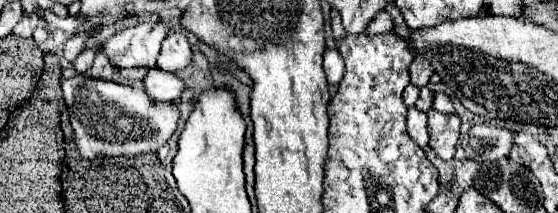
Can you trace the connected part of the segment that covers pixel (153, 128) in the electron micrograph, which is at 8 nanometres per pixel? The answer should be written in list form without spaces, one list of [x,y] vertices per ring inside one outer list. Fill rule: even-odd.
[[[76,75],[62,81],[64,99],[74,127],[74,141],[80,155],[94,159],[98,155],[138,155],[156,153],[176,131],[180,111],[174,103],[158,103],[144,89],[126,87],[112,81]]]

